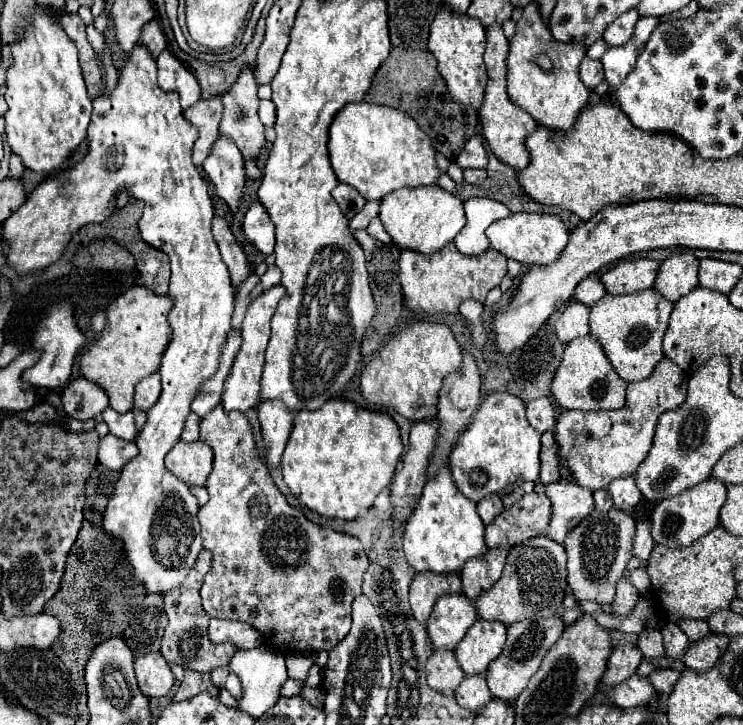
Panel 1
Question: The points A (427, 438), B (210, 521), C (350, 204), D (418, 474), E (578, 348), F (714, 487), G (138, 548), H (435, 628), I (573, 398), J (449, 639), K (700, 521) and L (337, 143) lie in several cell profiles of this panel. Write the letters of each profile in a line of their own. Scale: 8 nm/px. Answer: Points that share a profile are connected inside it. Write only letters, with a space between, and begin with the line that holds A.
A D
B
C
E I
F K
G
H J
L

